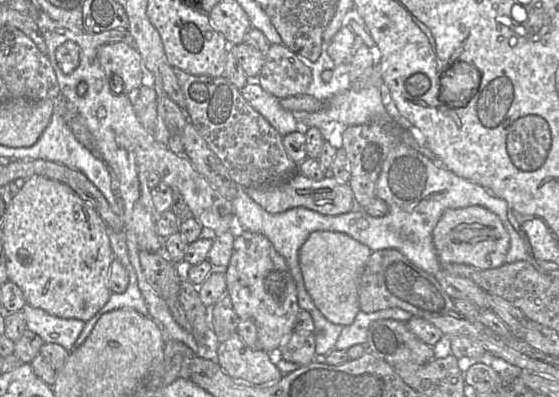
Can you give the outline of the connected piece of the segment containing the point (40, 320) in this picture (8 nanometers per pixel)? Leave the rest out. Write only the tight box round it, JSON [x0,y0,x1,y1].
[22,303,85,353]

